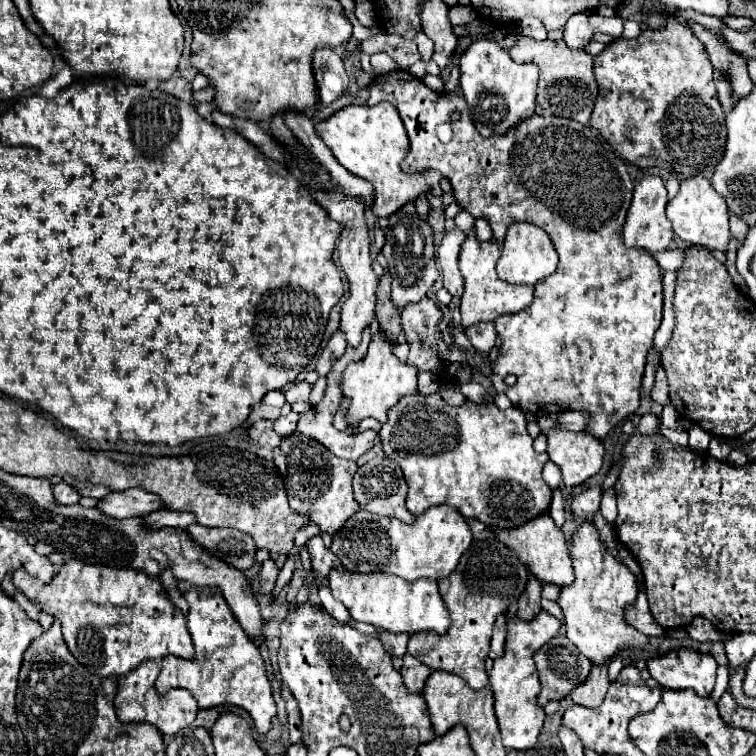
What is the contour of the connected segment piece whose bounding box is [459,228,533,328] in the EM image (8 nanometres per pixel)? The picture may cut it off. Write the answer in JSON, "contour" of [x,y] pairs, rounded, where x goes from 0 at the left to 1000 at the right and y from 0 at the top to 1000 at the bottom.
{"contour":[[[623,302],[618,307],[618,315],[615,315],[615,320],[610,325],[610,336],[607,336],[610,362],[615,368],[615,389],[610,392],[608,398],[608,430],[611,434],[620,434],[631,426],[652,426],[663,415],[687,413],[687,410],[697,407],[697,402],[702,402],[705,378],[676,378],[676,376],[660,370],[660,365],[655,360],[655,349],[657,349],[660,339],[663,339],[663,331],[660,331],[657,320],[636,320],[628,312],[628,302]]]}

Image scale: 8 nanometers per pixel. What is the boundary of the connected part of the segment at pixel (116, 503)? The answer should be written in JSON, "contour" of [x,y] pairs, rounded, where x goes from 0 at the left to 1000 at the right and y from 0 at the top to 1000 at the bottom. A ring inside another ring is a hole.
{"contour":[[[168,646],[163,651],[142,653],[128,669],[134,677],[142,677],[142,683],[152,683],[152,685],[187,683],[187,685],[192,685],[200,677],[210,675],[216,667],[208,653],[192,651],[189,646]]]}

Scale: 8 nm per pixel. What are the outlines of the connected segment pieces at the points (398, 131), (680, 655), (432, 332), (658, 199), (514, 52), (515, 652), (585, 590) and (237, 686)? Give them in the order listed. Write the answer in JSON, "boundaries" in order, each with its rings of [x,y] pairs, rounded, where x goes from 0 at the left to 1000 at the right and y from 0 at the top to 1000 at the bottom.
{"boundaries":[[[[504,135],[501,140],[456,140],[438,151],[433,159],[417,164],[417,172],[454,222],[493,243],[496,257],[491,278],[501,288],[517,286],[538,267],[549,267],[554,257],[565,257],[586,235],[575,225],[549,230],[538,230],[530,225],[541,185],[525,143],[517,135]]],[[[896,857],[858,870],[856,886],[861,897],[880,910],[914,910],[925,921],[935,921],[946,907],[948,876],[940,865],[929,865],[917,857]]],[[[557,394],[554,399],[544,399],[530,410],[530,426],[533,426],[533,439],[538,442],[538,452],[544,458],[538,479],[554,489],[570,489],[570,492],[589,492],[594,497],[602,497],[607,503],[620,503],[623,500],[623,484],[618,481],[615,468],[607,466],[602,458],[591,458],[583,450],[583,439],[578,437],[578,426],[583,423],[583,410],[570,394]]],[[[856,230],[848,238],[840,241],[840,254],[837,254],[837,265],[829,280],[829,291],[824,299],[824,317],[829,325],[840,325],[840,328],[851,328],[856,333],[877,333],[885,328],[888,317],[890,317],[890,299],[885,294],[885,288],[880,286],[880,270],[882,270],[882,251],[880,251],[880,241],[874,238],[874,233],[869,230]]],[[[663,29],[660,40],[668,48],[681,48],[681,58],[673,63],[673,71],[681,82],[708,82],[713,87],[713,116],[710,138],[742,156],[758,156],[769,164],[779,164],[787,132],[790,132],[790,108],[784,101],[784,74],[774,66],[755,66],[745,53],[708,53],[684,40],[681,29]]],[[[718,807],[713,810],[713,815],[708,815],[700,823],[689,820],[681,812],[673,812],[673,810],[668,810],[668,817],[671,817],[668,865],[655,873],[655,881],[647,892],[647,902],[652,910],[652,921],[655,921],[655,944],[660,952],[665,987],[671,992],[697,992],[697,989],[708,987],[718,952],[721,952],[718,937],[710,934],[716,902],[713,902],[713,892],[710,892],[710,884],[705,876],[705,865],[724,847],[729,847],[731,841],[739,839],[742,823]]],[[[771,688],[758,704],[755,738],[761,751],[761,770],[742,778],[737,799],[747,812],[750,844],[763,854],[763,860],[782,870],[784,878],[798,878],[824,857],[853,854],[856,841],[837,828],[829,828],[824,820],[827,799],[835,799],[843,791],[840,762],[816,735],[803,728],[803,720],[795,714],[784,690]]],[[[253,778],[242,788],[250,796],[247,825],[258,854],[258,868],[253,873],[242,873],[229,865],[216,868],[205,910],[210,915],[245,910],[255,918],[263,937],[279,937],[290,931],[319,934],[332,944],[340,968],[351,971],[358,963],[366,937],[343,857],[327,844],[292,786],[263,786],[258,778]]]]}

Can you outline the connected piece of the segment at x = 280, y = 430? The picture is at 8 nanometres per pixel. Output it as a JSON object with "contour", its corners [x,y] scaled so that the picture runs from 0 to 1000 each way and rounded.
{"contour":[[[385,545],[382,550],[369,550],[364,558],[361,558],[361,566],[364,571],[374,579],[374,577],[382,577],[388,574],[393,566],[393,556],[396,556],[396,548],[393,545]]]}

